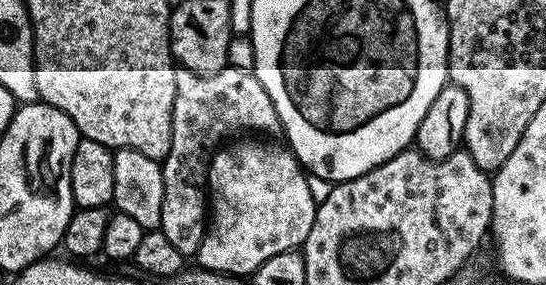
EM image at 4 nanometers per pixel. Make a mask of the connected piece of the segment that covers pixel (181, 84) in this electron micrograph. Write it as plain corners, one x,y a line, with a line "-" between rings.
228,65
217,72
201,74
178,66
175,73
171,149
161,163
163,217
159,230
163,237
167,237
167,241
171,241
171,245
175,245
175,249
179,249
179,253
186,257
196,256
205,236
207,180
213,154
226,141
242,133
262,131
265,134
262,136
265,137
282,134
279,113
275,113
275,105
271,97
267,97
267,89
263,89
257,72
245,67

